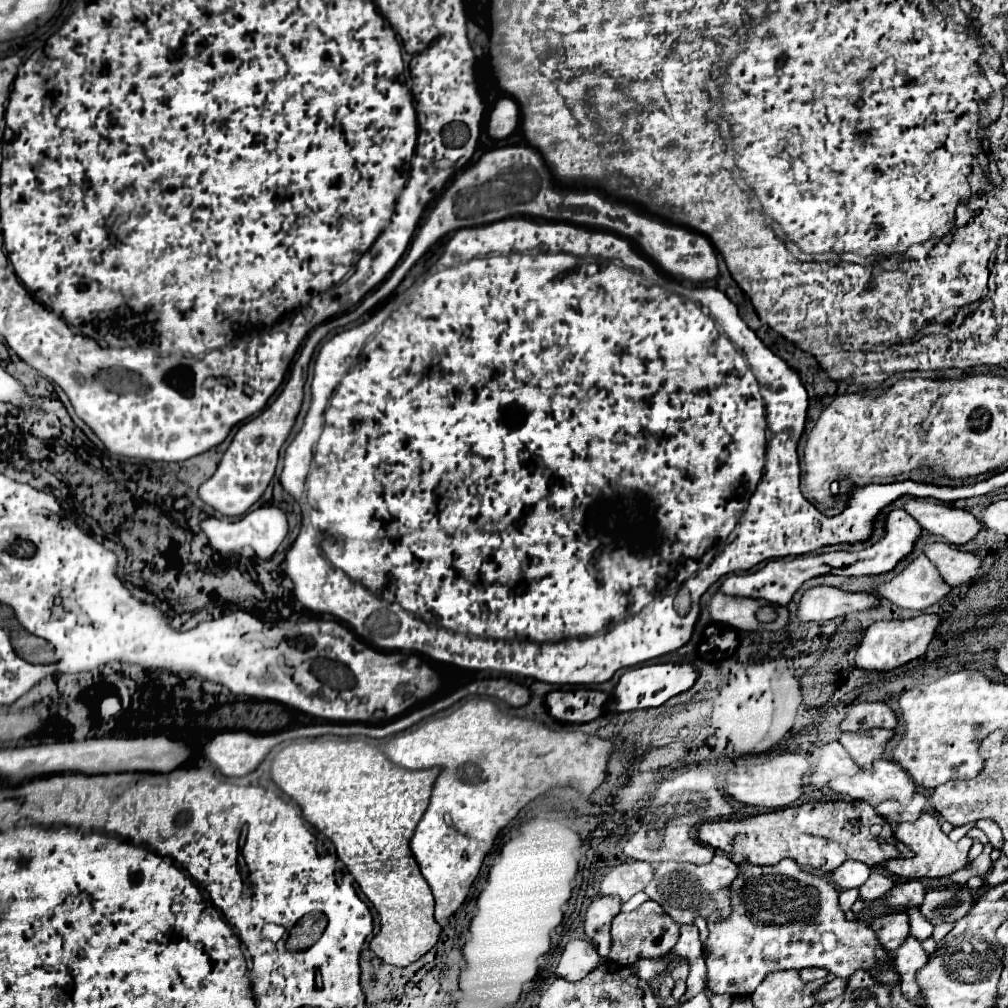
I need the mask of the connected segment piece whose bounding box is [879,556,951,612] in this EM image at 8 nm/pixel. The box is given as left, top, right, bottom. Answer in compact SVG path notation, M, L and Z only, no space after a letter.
M927 556L915 558L899 576L879 588L879 594L899 608L923 612L925 608L947 598L951 586Z

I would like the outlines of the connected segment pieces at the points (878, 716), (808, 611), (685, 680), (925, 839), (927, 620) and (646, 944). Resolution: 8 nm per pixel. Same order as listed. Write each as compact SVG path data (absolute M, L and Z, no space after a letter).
M885 702L851 704L847 718L841 722L843 732L865 732L873 728L897 728L897 716Z
M817 586L803 594L799 604L799 620L825 622L849 612L861 612L879 606L879 598L867 592L843 592L829 586Z
M683 662L683 664L647 664L641 668L627 670L619 684L615 686L613 700L607 704L609 712L627 712L627 710L637 710L637 708L653 708L665 704L669 698L689 690L699 678L699 672L693 664Z
M925 812L921 814L921 818L917 822L911 822L911 824L901 824L901 826L893 826L895 830L895 838L899 842L903 842L911 852L915 852L913 858L909 860L895 860L895 862L885 862L885 868L901 878L907 878L907 880L925 880L925 878L943 878L943 876L951 876L953 872L957 870L963 870L967 868L971 862L967 858L971 846L973 846L973 840L969 836L961 838L959 842L951 842L947 834L943 834L941 830L941 824L939 820Z
M921 614L911 620L885 620L885 622L875 622L873 626L867 628L865 638L861 640L855 656L855 664L859 670L865 672L891 672L895 668L905 666L907 662L921 658L933 640L935 628L939 624L939 616L935 614Z
M647 900L637 910L621 912L613 918L609 960L627 966L641 958L663 958L673 950L677 940L679 940L679 924L669 914L665 914L665 910L657 902Z

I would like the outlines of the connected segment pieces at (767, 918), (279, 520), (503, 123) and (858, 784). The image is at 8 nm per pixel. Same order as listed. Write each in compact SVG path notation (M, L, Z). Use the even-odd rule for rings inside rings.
M793 860L779 862L777 866L753 866L741 864L739 878L733 882L731 902L733 912L725 920L717 920L717 914L709 918L709 938L703 942L705 952L709 952L707 974L709 988L715 994L731 996L751 996L753 990L765 980L767 974L789 968L827 968L835 976L851 976L857 970L883 970L889 962L877 960L877 948L885 950L875 932L861 922L847 920L839 908L839 892L827 880L803 872Z
M261 506L257 510L247 512L241 518L231 518L231 520L229 518L209 518L209 520L201 522L201 528L203 528L205 536L209 538L209 544L215 550L237 552L243 546L251 546L259 558L271 558L275 554L275 550L281 546L281 542L285 540L287 532L289 532L287 516L277 506Z
M503 96L495 108L489 115L488 134L493 140L503 140L510 137L516 132L517 126L520 124L519 104L509 98ZM492 114L498 114L492 122Z
M889 760L875 762L871 770L861 770L861 774L851 778L835 778L829 786L833 792L847 794L855 800L865 800L871 806L877 806L885 800L899 800L903 806L907 806L917 792L917 786L909 774Z

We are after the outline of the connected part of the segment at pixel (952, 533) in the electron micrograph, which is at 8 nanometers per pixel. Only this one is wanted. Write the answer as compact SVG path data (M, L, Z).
M911 498L905 504L905 510L913 518L917 518L917 522L929 534L943 536L945 540L949 540L955 546L963 546L963 544L971 542L985 528L985 524L967 510L929 502L923 498Z

